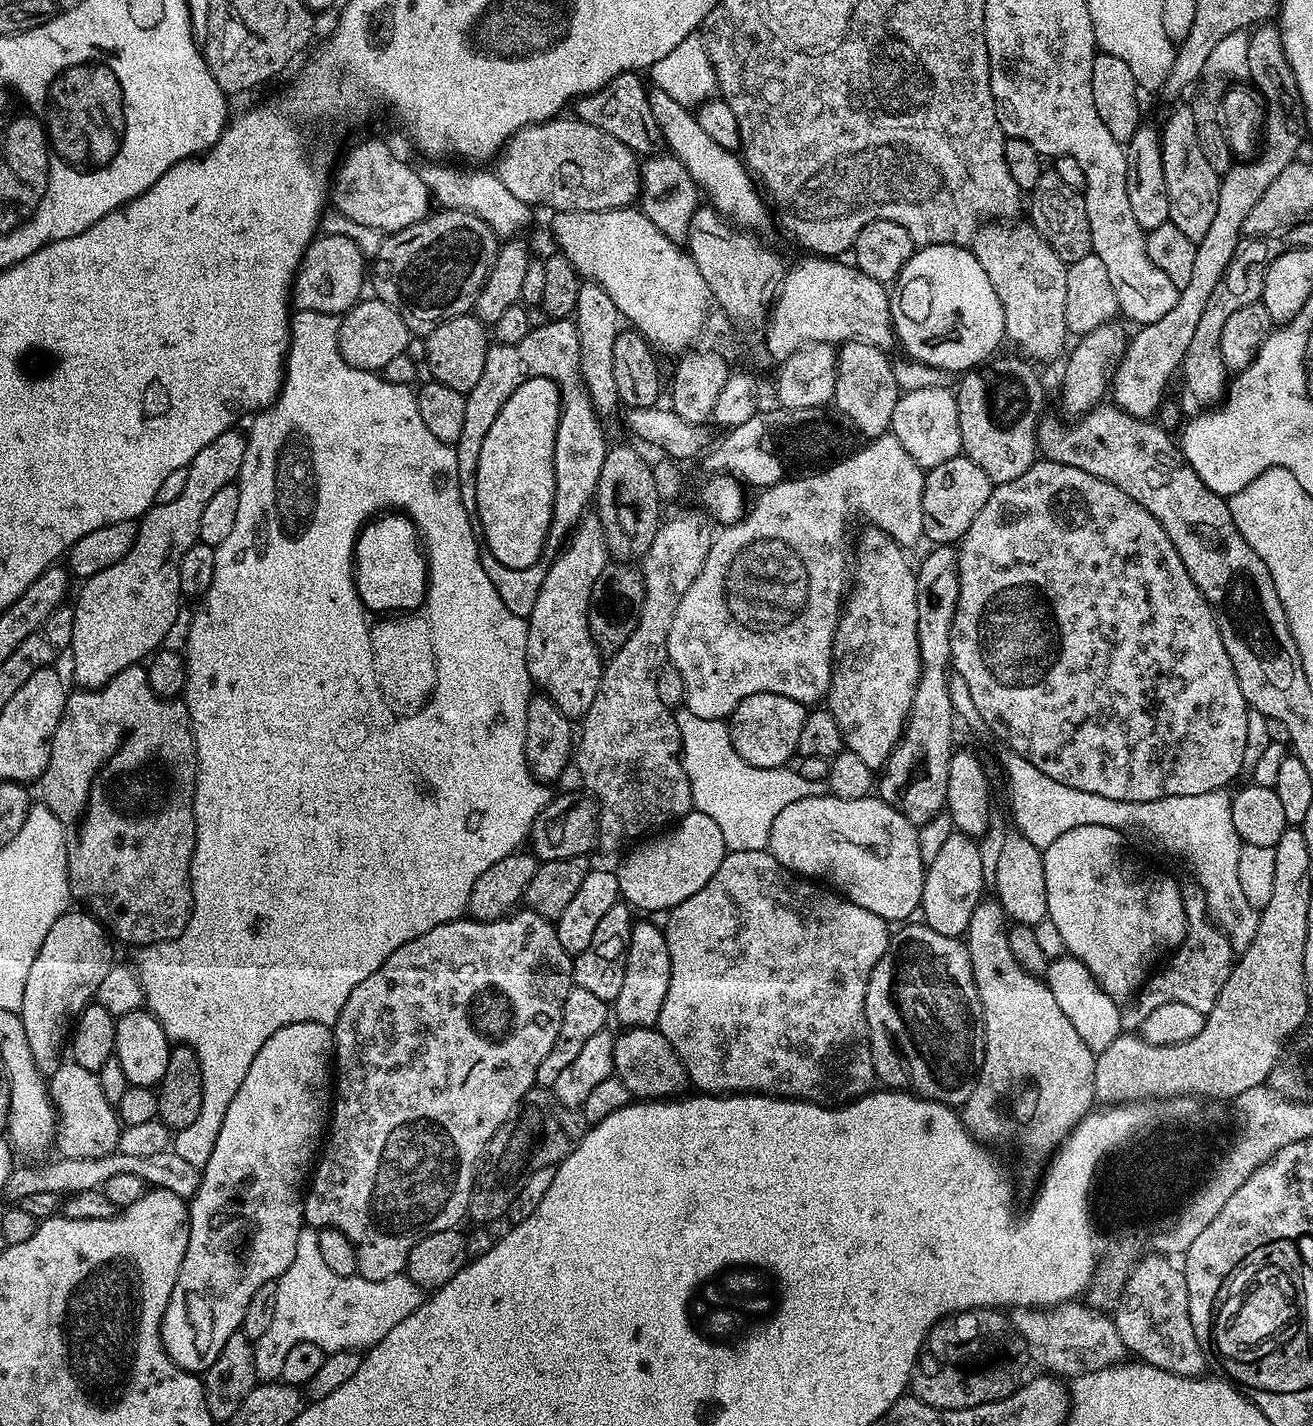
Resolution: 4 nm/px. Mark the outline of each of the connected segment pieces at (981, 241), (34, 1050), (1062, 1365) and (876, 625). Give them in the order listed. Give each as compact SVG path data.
M1016 222L981 224L970 247L978 262L982 262L982 270L990 277L998 302L1002 302L1005 337L1013 340L1021 348L1019 351L1026 352L1024 354L1033 361L1052 360L1060 351L1065 351L1064 339L1070 336L1066 326L1068 265L1050 250L1050 242L1038 234L1033 224L1012 223Z
M69 910L55 920L53 926L47 931L34 963L26 976L26 985L23 987L22 1006L20 1017L25 1027L26 1039L29 1041L30 1054L33 1055L34 1064L45 1078L51 1078L60 1068L63 1061L62 1052L66 1050L66 1043L70 1032L70 1025L81 1009L91 1003L96 995L98 986L102 984L106 974L114 963L112 938L104 925L84 910Z
M1069 1302L1058 1304L1050 1308L1016 1308L1013 1311L1010 1324L1024 1341L1027 1351L1041 1364L1041 1369L1055 1374L1060 1378L1075 1378L1084 1372L1093 1372L1110 1368L1113 1364L1119 1364L1125 1359L1126 1349L1122 1338L1118 1338L1116 1321L1111 1315L1097 1312L1094 1308L1089 1308L1084 1302Z
M867 531L854 544L854 575L840 610L840 621L832 643L832 685L826 697L826 707L834 714L838 730L842 730L845 749L856 752L870 769L880 770L904 732L920 677L918 586L917 569L908 561L904 553L907 551L902 545L884 532Z

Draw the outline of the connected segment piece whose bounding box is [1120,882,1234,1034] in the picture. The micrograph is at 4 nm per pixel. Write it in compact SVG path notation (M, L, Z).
M1189 882L1188 885L1185 883L1180 893L1188 923L1184 941L1171 953L1170 959L1163 967L1153 971L1145 979L1134 999L1120 1008L1120 1026L1125 1033L1135 1033L1152 1010L1157 1010L1158 1006L1167 1003L1182 1003L1191 1009L1208 1013L1218 1002L1218 994L1222 994L1222 986L1226 986L1226 978L1230 978L1232 973L1234 949L1224 931L1208 915L1206 894L1195 882Z

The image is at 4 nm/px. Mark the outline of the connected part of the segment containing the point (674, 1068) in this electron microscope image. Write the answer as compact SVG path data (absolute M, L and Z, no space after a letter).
M659 1027L624 1028L621 1033L614 1042L614 1076L625 1084L632 1098L637 1101L666 1100L679 1098L689 1091L686 1066L682 1066L674 1046L666 1042Z

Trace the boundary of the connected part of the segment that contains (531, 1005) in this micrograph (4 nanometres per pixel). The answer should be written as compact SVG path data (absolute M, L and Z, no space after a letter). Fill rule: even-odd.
M516 910L507 916L503 916L500 920L461 918L446 922L442 926L434 926L434 930L406 942L406 946L398 946L398 950L394 950L394 954L390 954L390 958L386 958L386 962L382 962L382 966L378 966L378 970L374 970L374 974L370 974L370 978L366 978L366 982L358 982L358 986L354 986L350 998L346 998L346 1006L342 1006L342 1014L338 1014L334 1025L334 1099L330 1109L330 1131L327 1133L322 1155L311 1173L310 1183L307 1185L302 1199L305 1225L331 1226L342 1230L342 1234L346 1234L346 1238L350 1238L350 1242L354 1246L354 1254L358 1254L359 1275L365 1276L368 1280L381 1280L382 1278L401 1275L407 1269L408 1255L410 1250L414 1250L416 1243L438 1230L457 1227L461 1223L459 1220L468 1216L468 1203L472 1197L472 1183L476 1180L478 1161L483 1157L485 1146L490 1142L492 1135L512 1117L516 1107L524 1101L524 1096L536 1084L538 1066L542 1066L542 1058L546 1058L546 1054L550 1054L554 1042L558 1038L558 1030L562 1026L562 1006L566 1006L566 998L574 987L572 962L573 957L569 956L566 950L562 950L562 942L558 942L558 934L553 921L542 918L536 912Z

